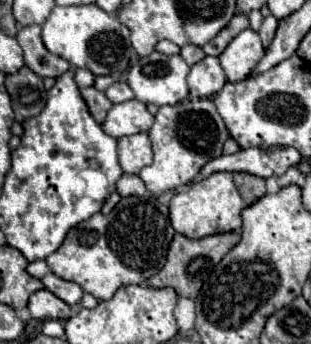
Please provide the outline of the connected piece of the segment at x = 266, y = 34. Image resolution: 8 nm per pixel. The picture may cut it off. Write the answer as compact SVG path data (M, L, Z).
M268 16L268 18L264 18L264 22L262 22L262 28L260 28L260 38L262 38L262 44L264 44L264 48L268 48L270 46L270 40L274 38L274 32L276 32L276 26L278 26L278 20L274 18L274 16Z

